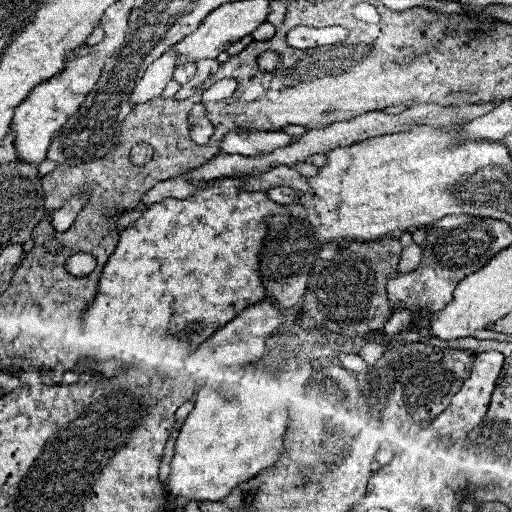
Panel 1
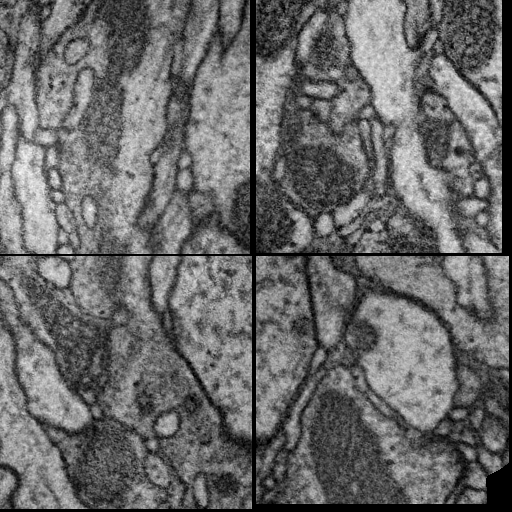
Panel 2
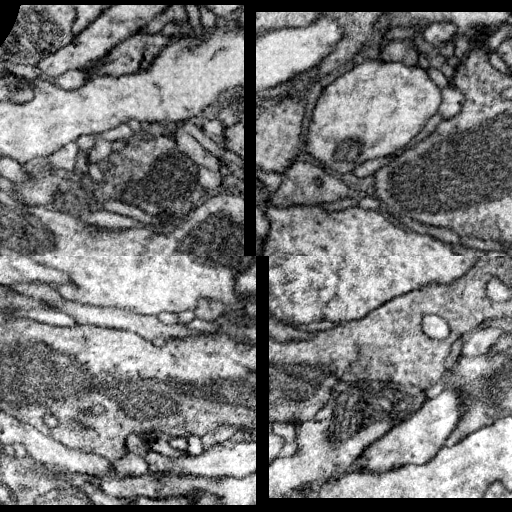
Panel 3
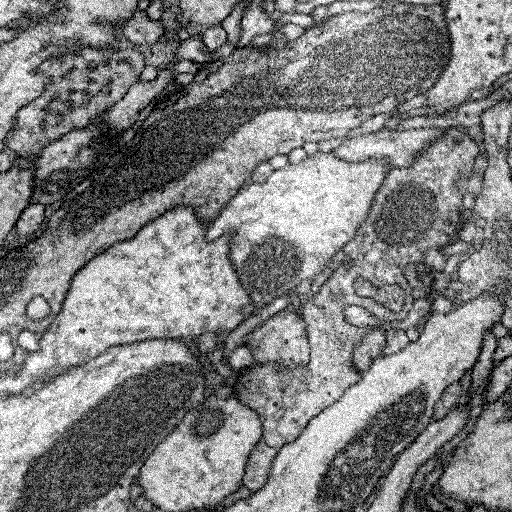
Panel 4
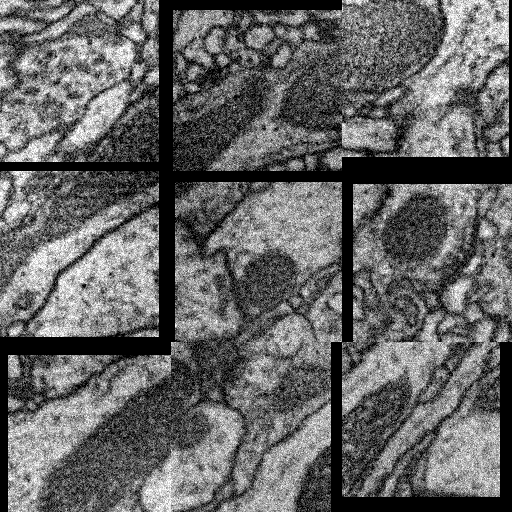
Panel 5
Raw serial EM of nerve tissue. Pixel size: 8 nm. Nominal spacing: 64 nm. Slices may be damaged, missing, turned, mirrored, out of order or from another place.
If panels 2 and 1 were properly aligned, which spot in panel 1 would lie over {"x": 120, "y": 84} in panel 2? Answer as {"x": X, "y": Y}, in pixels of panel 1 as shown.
{"x": 351, "y": 67}

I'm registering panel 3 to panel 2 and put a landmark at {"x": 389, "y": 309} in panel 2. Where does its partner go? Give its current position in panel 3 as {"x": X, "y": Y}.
{"x": 318, "y": 132}

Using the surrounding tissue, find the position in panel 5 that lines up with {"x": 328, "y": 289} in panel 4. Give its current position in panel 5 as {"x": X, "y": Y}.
{"x": 332, "y": 300}

